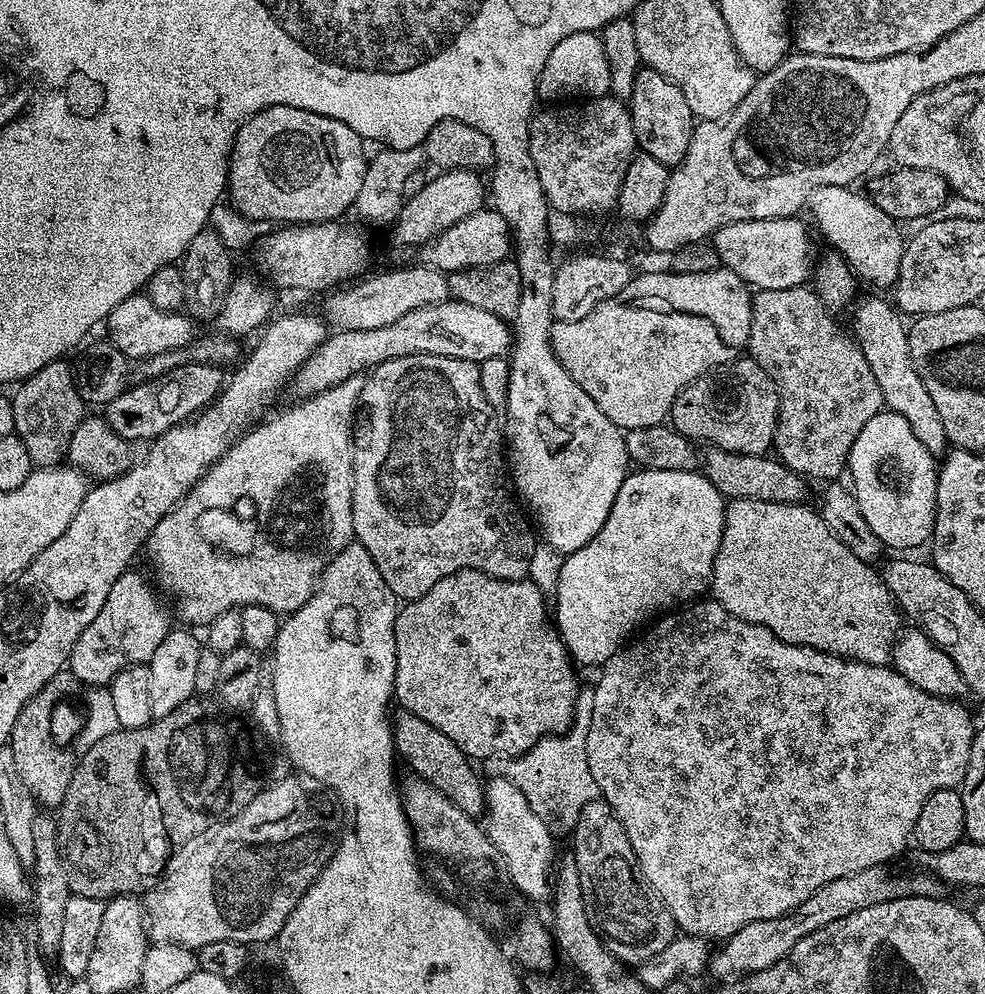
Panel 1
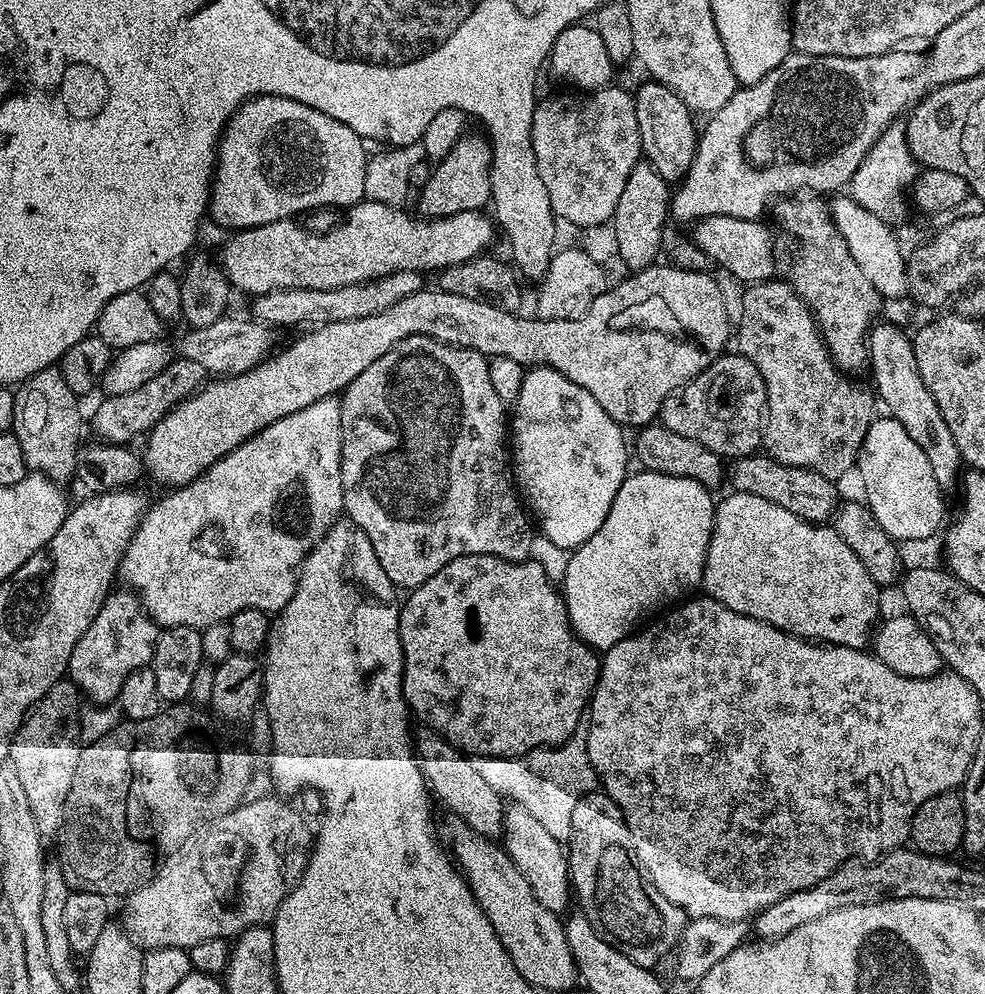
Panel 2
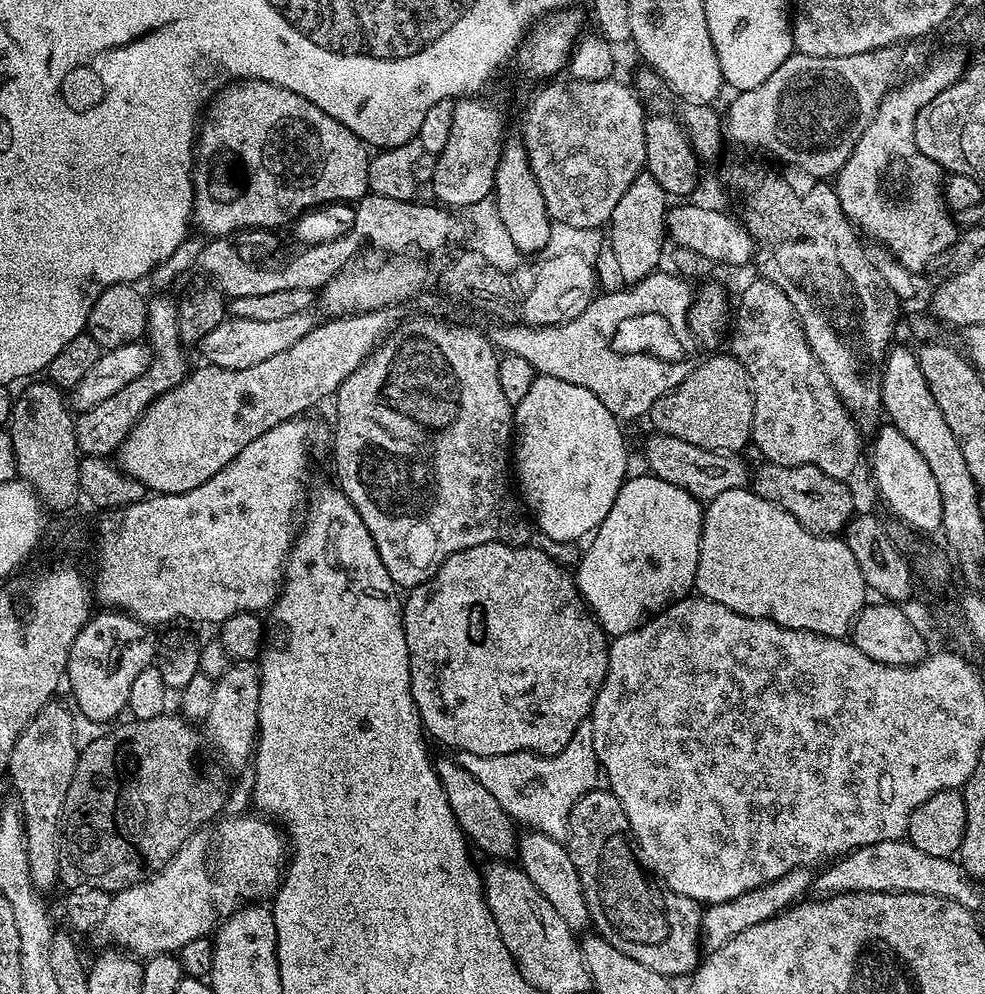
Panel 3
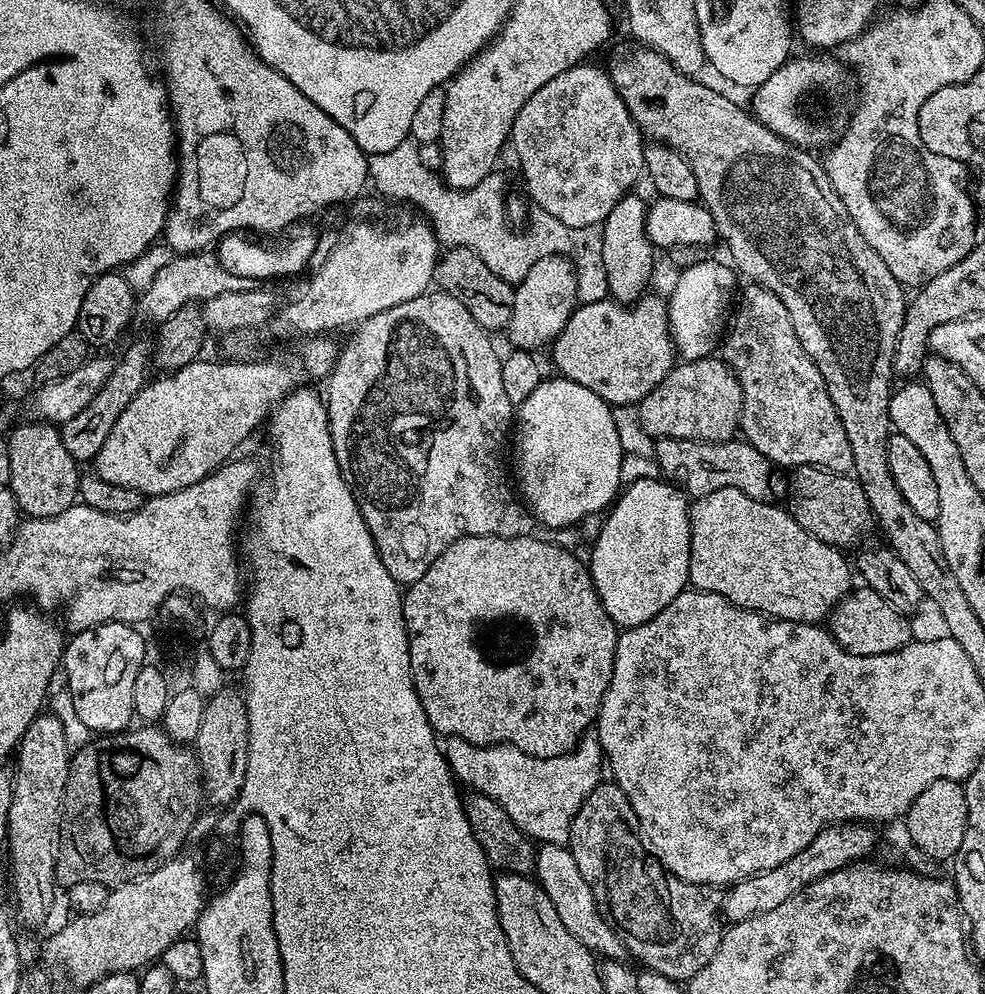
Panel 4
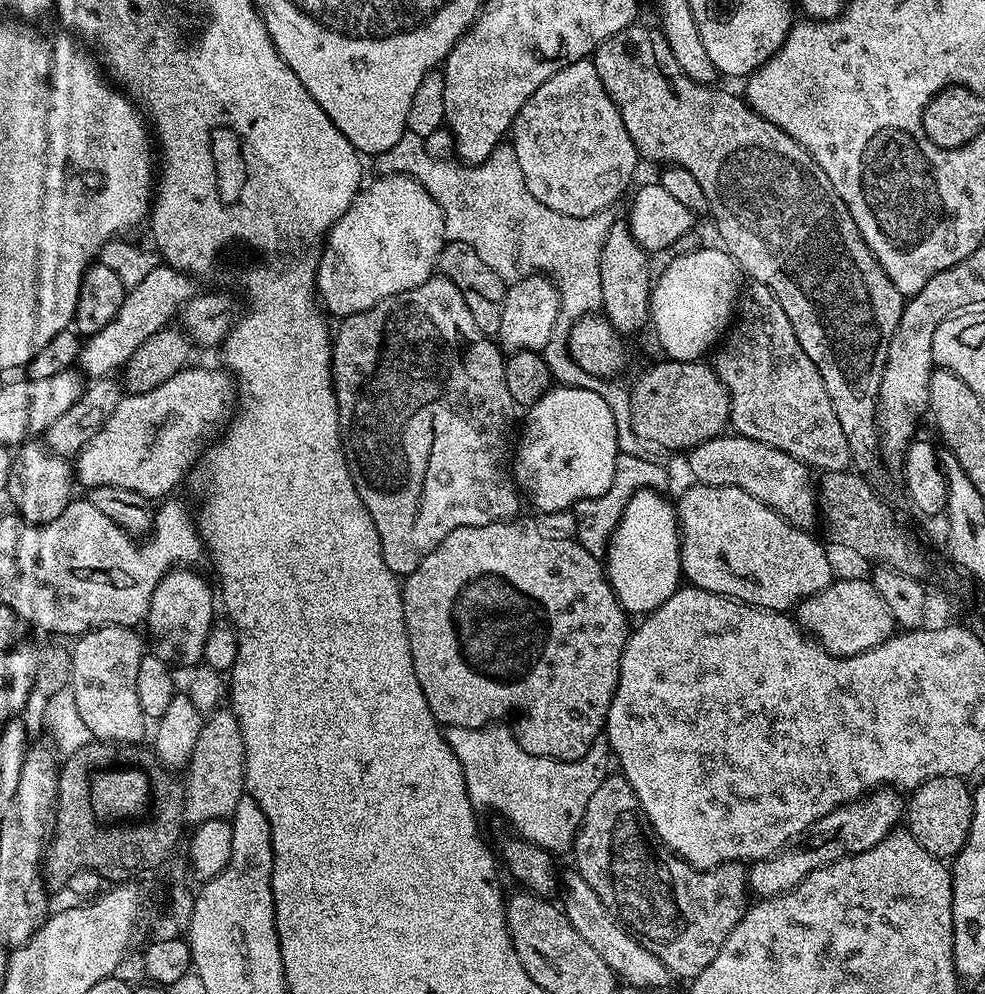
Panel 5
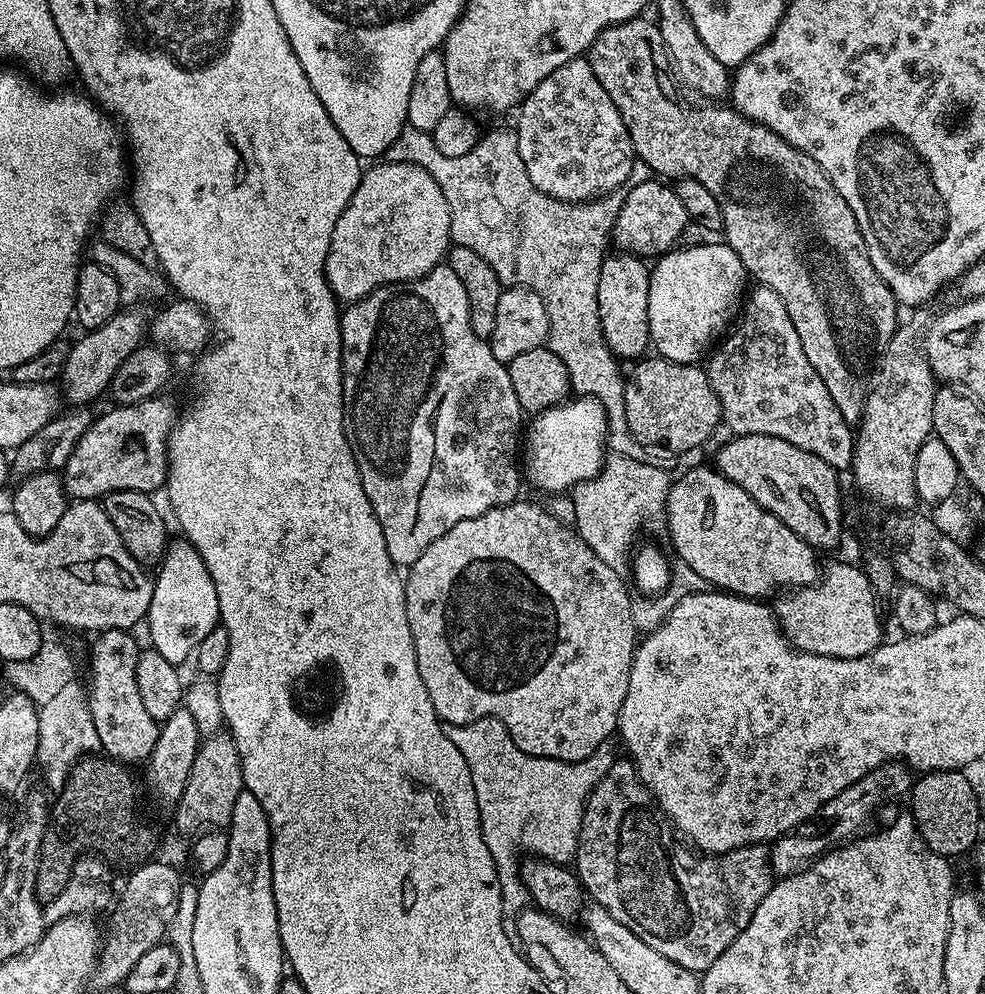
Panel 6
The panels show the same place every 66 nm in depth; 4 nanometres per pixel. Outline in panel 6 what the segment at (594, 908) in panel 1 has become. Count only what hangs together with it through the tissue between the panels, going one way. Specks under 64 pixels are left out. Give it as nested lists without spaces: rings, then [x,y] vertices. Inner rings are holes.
[[[628,758],[616,759],[592,787],[582,814],[574,871],[585,893],[622,922],[622,926],[638,934],[662,958],[670,958],[670,962],[678,962],[678,966],[697,974],[705,972],[714,958],[746,930],[754,918],[754,910],[758,910],[758,902],[766,898],[774,883],[770,852],[763,844],[751,844],[714,856],[701,854],[677,839],[673,829],[654,811],[654,797],[648,785],[640,780],[635,763]]]

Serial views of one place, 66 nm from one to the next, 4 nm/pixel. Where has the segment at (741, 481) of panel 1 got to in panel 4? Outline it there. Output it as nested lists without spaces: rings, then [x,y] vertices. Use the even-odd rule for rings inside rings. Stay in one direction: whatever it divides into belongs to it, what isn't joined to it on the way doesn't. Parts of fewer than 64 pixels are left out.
[[[802,466],[791,473],[792,481],[788,484],[788,504],[787,511],[792,513],[792,517],[814,538],[822,542],[831,544],[833,548],[848,550],[851,544],[859,545],[864,535],[871,528],[874,528],[874,517],[868,509],[868,499],[862,490],[862,486],[857,482],[855,475],[843,472],[828,472],[825,468],[815,468],[814,466]]]

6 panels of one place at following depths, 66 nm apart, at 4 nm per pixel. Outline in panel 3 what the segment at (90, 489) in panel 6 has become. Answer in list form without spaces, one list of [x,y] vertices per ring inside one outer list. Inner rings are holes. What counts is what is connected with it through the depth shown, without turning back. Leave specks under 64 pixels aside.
[[[395,307],[375,308],[369,312],[358,312],[354,316],[338,316],[325,319],[323,322],[317,323],[316,327],[310,329],[305,336],[298,338],[298,342],[294,342],[294,346],[290,346],[290,350],[282,350],[282,354],[274,354],[274,358],[266,358],[266,362],[258,362],[258,366],[246,366],[246,370],[226,370],[209,363],[205,363],[203,365],[204,368],[193,367],[182,383],[174,386],[166,394],[162,394],[140,415],[138,422],[130,430],[130,434],[120,443],[118,449],[118,457],[120,456],[120,460],[118,459],[119,469],[126,475],[137,479],[148,490],[156,494],[182,494],[186,490],[194,490],[194,486],[202,486],[202,482],[214,478],[214,474],[218,474],[218,470],[222,470],[222,466],[226,466],[226,462],[238,458],[238,454],[242,454],[242,450],[246,450],[246,446],[250,446],[250,442],[254,442],[254,438],[262,438],[262,434],[266,434],[271,428],[278,426],[282,422],[303,417],[305,415],[304,411],[307,408],[314,407],[323,396],[331,397],[336,389],[340,387],[341,382],[354,370],[358,370],[360,363],[396,327],[398,323],[396,311]]]

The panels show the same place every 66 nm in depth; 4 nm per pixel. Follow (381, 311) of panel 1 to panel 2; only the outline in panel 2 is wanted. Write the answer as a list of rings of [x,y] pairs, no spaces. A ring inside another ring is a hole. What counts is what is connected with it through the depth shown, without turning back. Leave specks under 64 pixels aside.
[[[395,272],[378,280],[368,280],[365,284],[342,286],[338,290],[274,290],[251,301],[251,315],[260,323],[276,330],[296,328],[299,324],[319,326],[330,322],[346,322],[354,318],[370,318],[372,314],[378,314],[394,306],[396,302],[402,302],[402,298],[410,298],[410,294],[419,292],[422,287],[420,280],[422,276],[419,272]]]

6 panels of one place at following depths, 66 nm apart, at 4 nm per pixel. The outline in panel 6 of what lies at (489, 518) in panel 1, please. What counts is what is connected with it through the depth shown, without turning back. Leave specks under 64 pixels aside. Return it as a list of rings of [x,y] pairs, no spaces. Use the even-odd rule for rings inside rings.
[[[447,262],[437,264],[422,278],[397,284],[384,284],[360,300],[351,301],[340,314],[340,337],[344,433],[350,442],[358,474],[362,478],[362,490],[366,490],[366,498],[370,498],[370,506],[382,526],[382,538],[386,538],[386,550],[390,550],[390,558],[396,565],[411,566],[414,562],[418,562],[418,558],[422,558],[422,550],[426,550],[426,546],[438,542],[438,538],[442,538],[446,530],[458,526],[458,522],[466,522],[466,518],[478,518],[486,514],[486,510],[511,504],[521,495],[522,472],[518,467],[518,441],[522,436],[522,424],[520,428],[522,409],[518,402],[518,394],[514,394],[514,386],[510,383],[507,363],[494,358],[491,343],[474,334],[470,326],[470,302],[466,298],[466,286],[462,286],[458,274],[454,274],[454,270]]]

